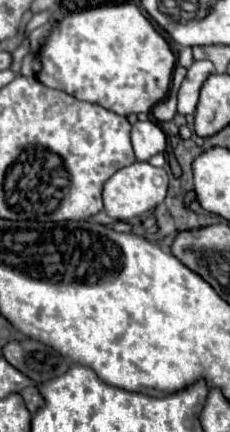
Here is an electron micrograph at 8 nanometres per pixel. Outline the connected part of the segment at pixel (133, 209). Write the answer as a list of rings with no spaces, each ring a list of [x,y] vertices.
[[[133,162],[131,166],[125,166],[117,170],[103,188],[103,202],[105,202],[105,214],[119,222],[129,222],[131,218],[137,218],[145,212],[151,212],[155,206],[159,206],[165,200],[167,194],[167,172],[163,168],[155,168],[149,162]]]

